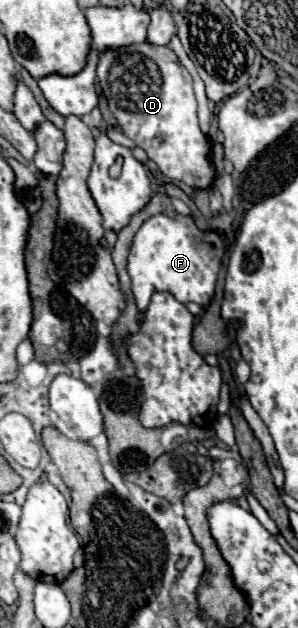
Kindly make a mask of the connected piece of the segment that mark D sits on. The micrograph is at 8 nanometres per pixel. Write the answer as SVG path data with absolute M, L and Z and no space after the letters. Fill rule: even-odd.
M145 41L145 43L135 43L133 47L117 47L113 51L101 51L101 59L97 61L97 79L101 83L109 109L119 121L119 127L123 129L123 133L129 139L133 139L137 147L145 149L149 159L157 163L159 171L165 177L173 181L185 181L193 189L205 189L213 183L215 169L209 161L211 143L199 129L193 79L189 71L181 65L177 55L167 45L157 47Z

